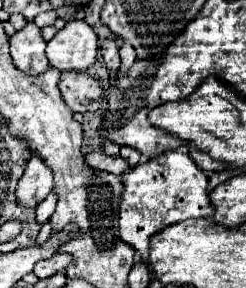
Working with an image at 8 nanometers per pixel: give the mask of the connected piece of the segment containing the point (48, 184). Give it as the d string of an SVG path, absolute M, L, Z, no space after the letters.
M32 156L20 182L16 188L16 198L22 206L36 206L40 204L48 192L54 188L54 174L48 170L48 166L38 158Z

